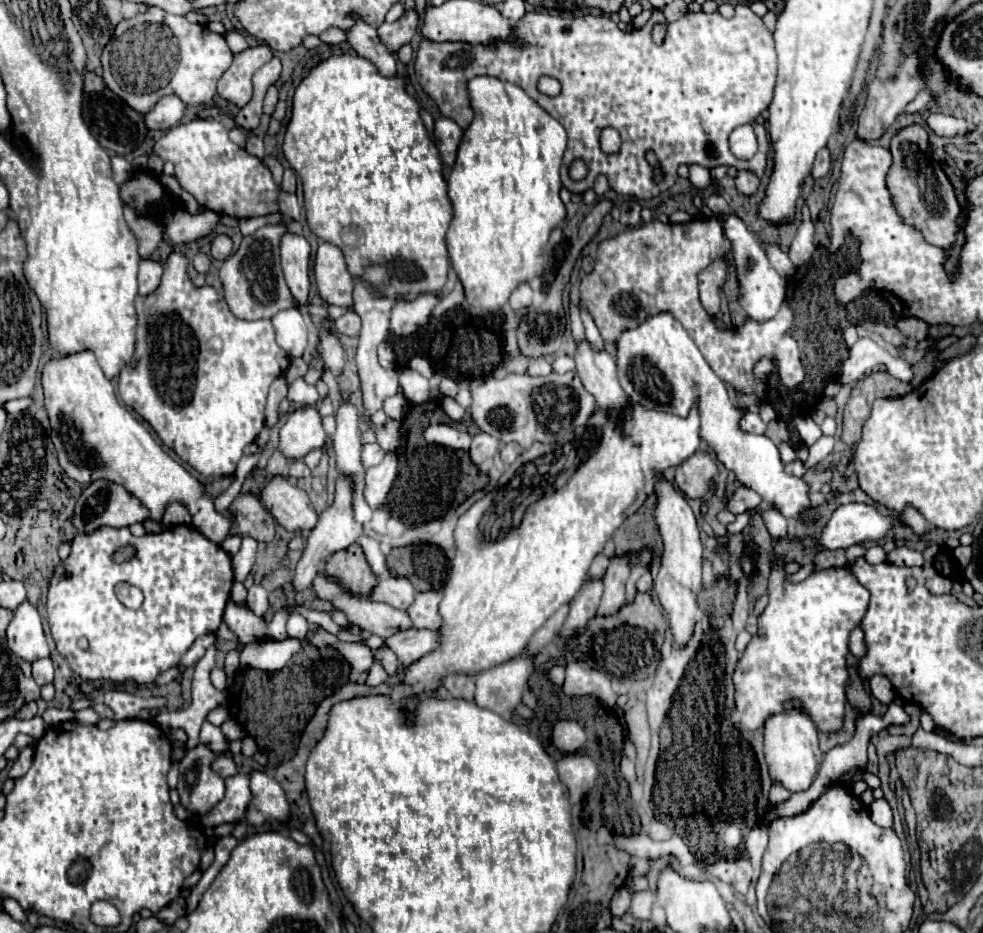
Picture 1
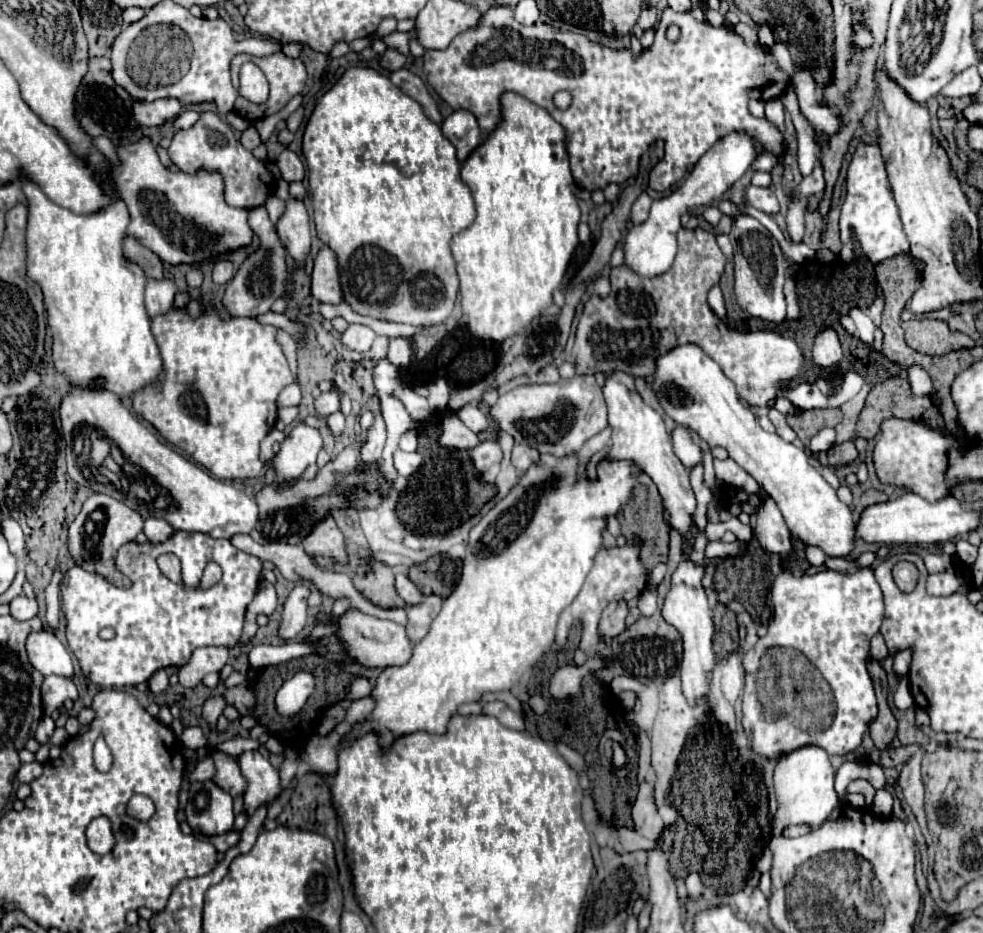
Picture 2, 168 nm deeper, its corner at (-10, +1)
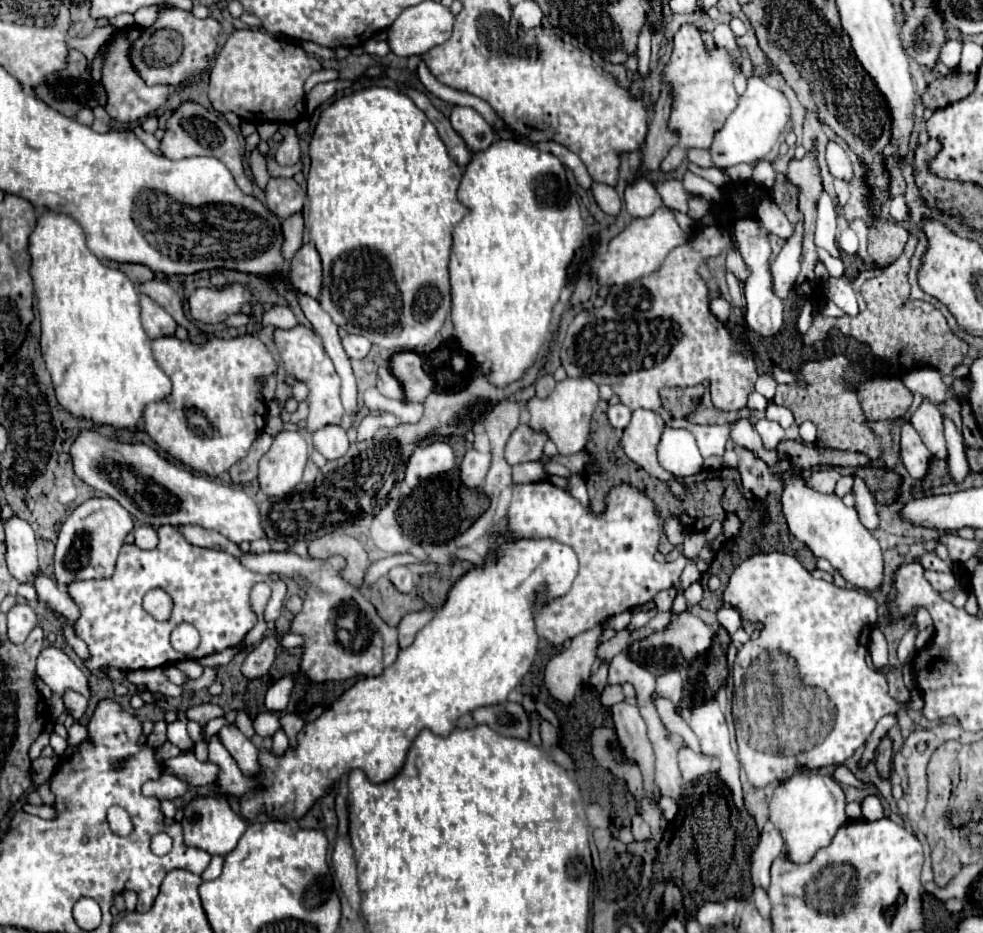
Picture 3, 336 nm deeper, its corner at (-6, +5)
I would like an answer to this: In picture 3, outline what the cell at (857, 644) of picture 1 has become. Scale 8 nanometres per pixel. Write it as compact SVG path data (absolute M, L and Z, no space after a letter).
M874 627L872 635L870 635L870 655L872 655L876 669L882 669L888 663L888 647L886 647L884 635L878 627Z

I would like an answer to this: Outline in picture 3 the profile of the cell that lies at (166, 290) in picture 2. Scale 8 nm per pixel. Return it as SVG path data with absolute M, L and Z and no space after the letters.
M140 295L140 307L142 307L142 325L150 339L158 337L170 337L176 333L178 323L150 297Z

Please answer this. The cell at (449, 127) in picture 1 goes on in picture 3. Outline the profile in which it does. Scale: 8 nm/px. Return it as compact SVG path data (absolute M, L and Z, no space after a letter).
M454 107L450 121L452 121L452 127L468 143L468 147L472 147L472 151L484 151L496 141L492 127L472 107Z

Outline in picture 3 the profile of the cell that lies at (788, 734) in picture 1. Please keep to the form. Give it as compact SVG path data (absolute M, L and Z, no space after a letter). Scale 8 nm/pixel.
M796 773L784 781L772 797L770 803L770 821L780 831L784 839L784 853L792 863L808 863L818 849L828 847L840 829L846 823L846 799L838 781L828 775L808 775Z

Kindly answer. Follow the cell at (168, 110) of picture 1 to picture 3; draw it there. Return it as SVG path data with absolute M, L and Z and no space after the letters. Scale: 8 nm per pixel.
M136 25L118 29L112 35L112 39L104 45L104 51L102 51L102 85L108 95L106 111L112 119L124 121L124 123L148 117L158 107L162 107L170 95L170 89L166 85L146 85L144 79L134 69L130 55L132 55L132 45L140 35L142 35L142 29Z

